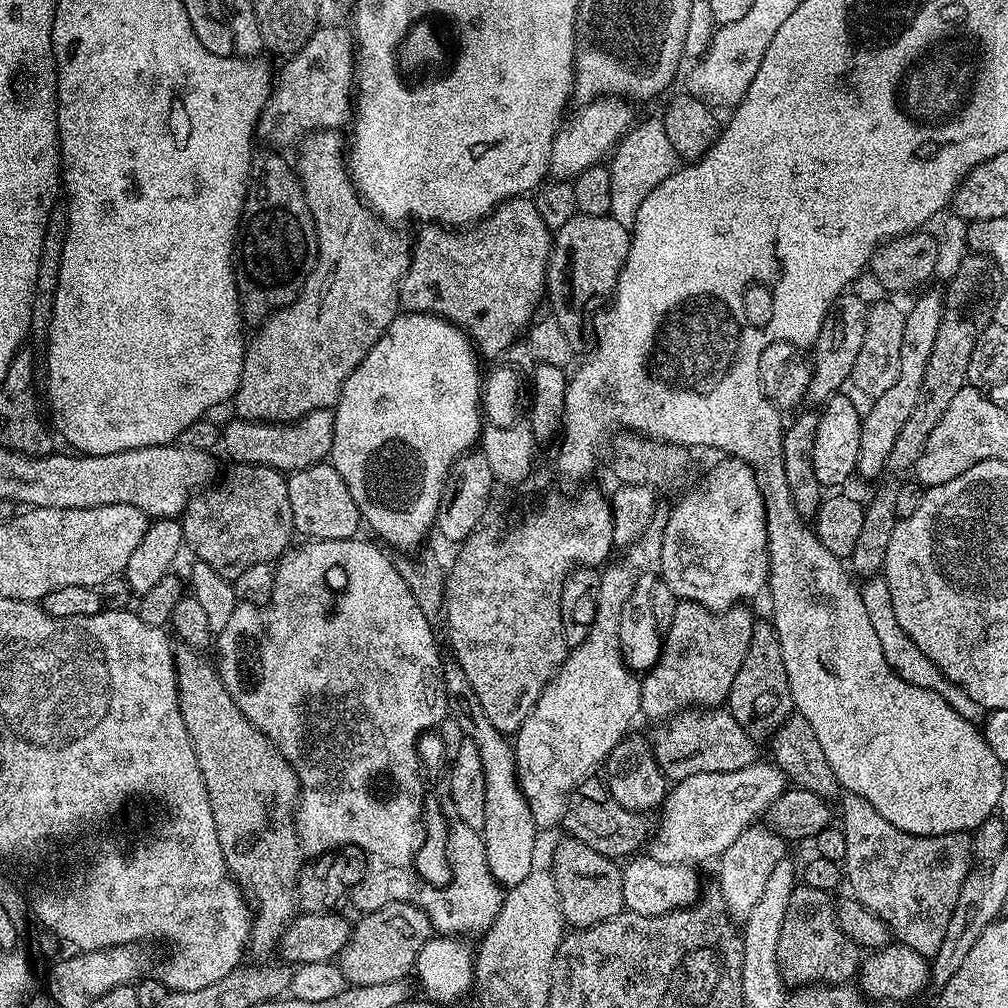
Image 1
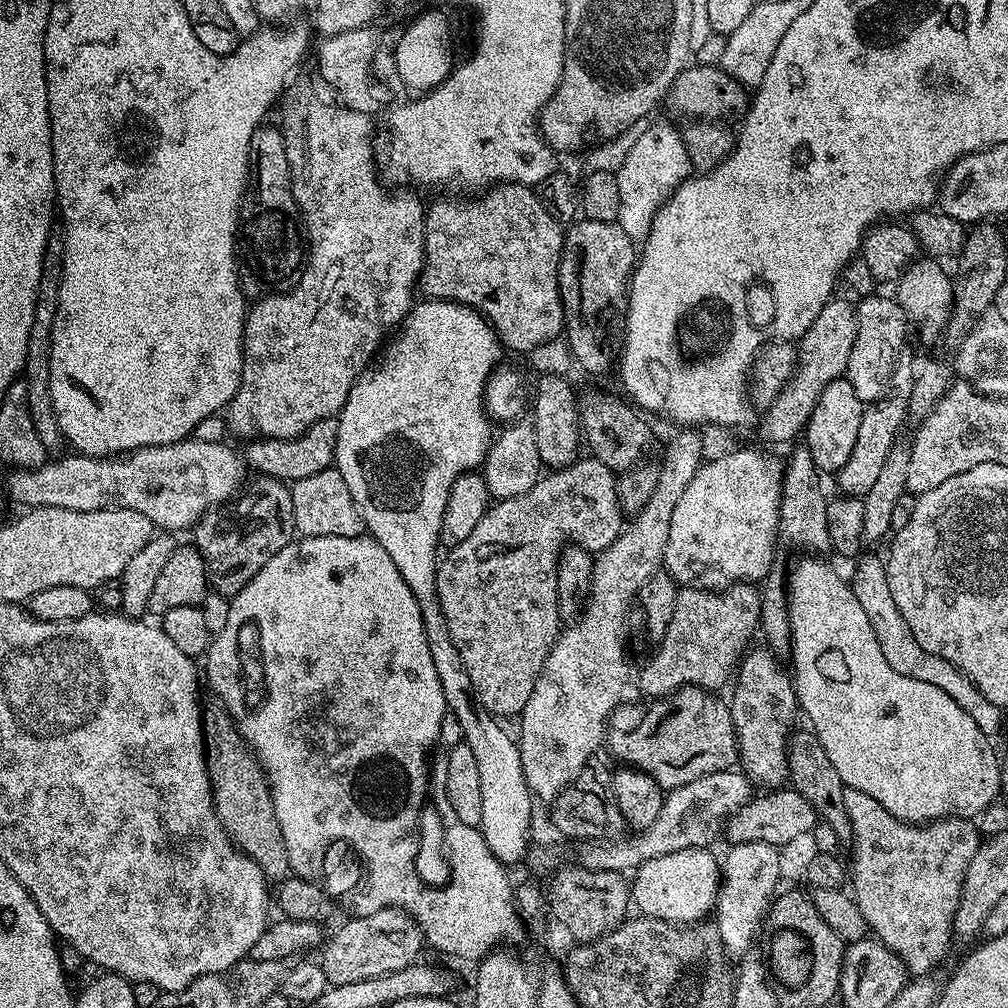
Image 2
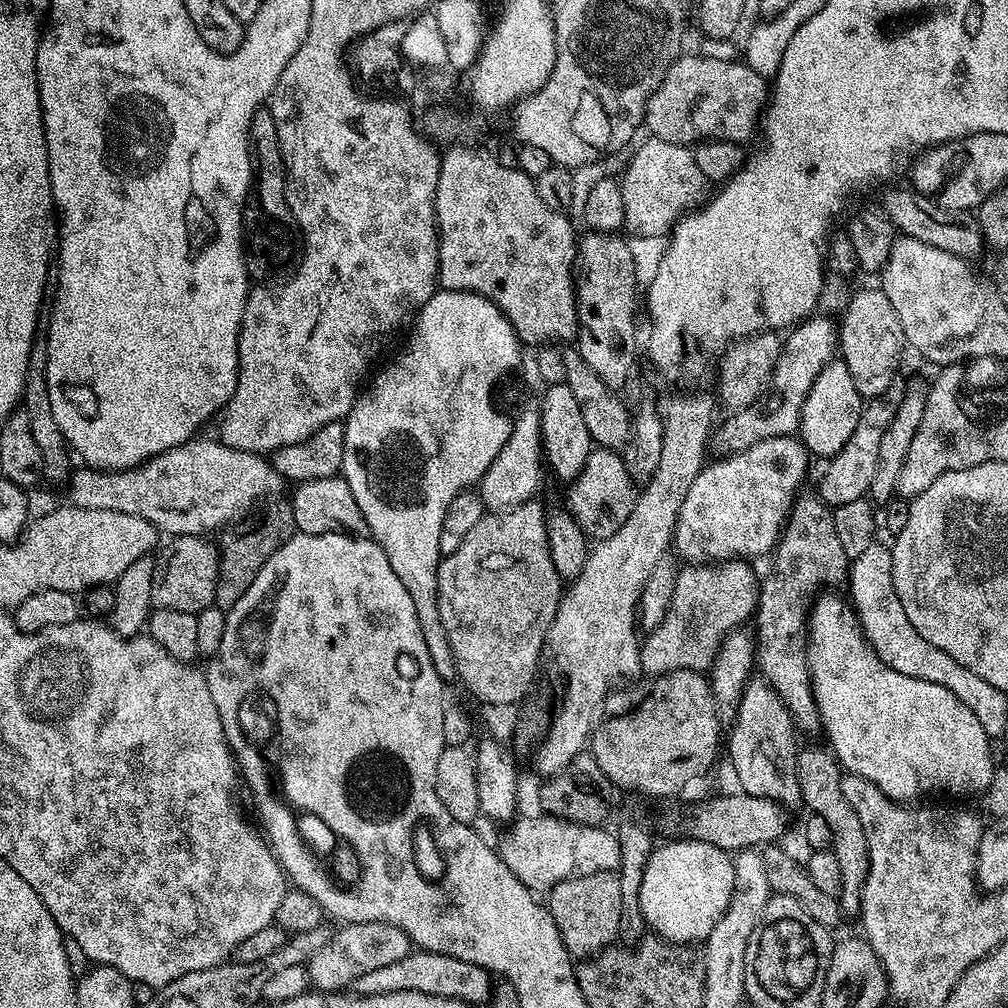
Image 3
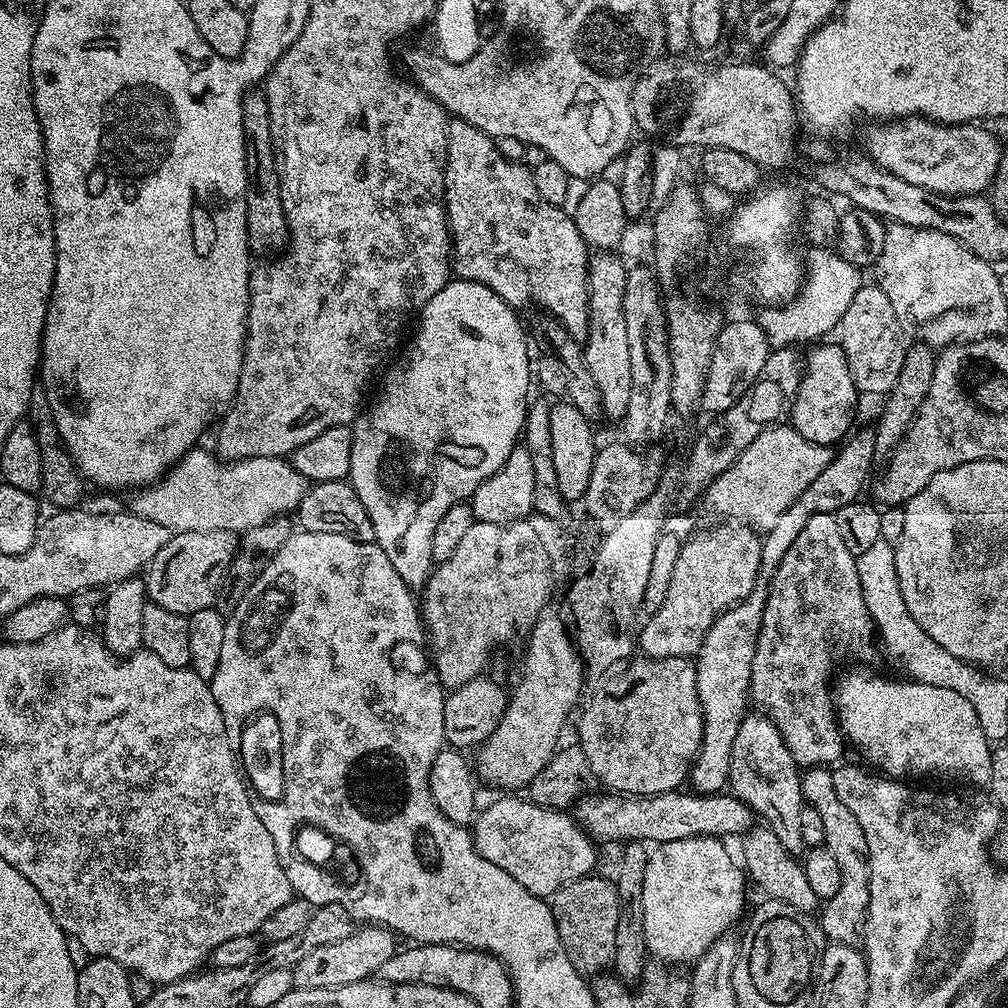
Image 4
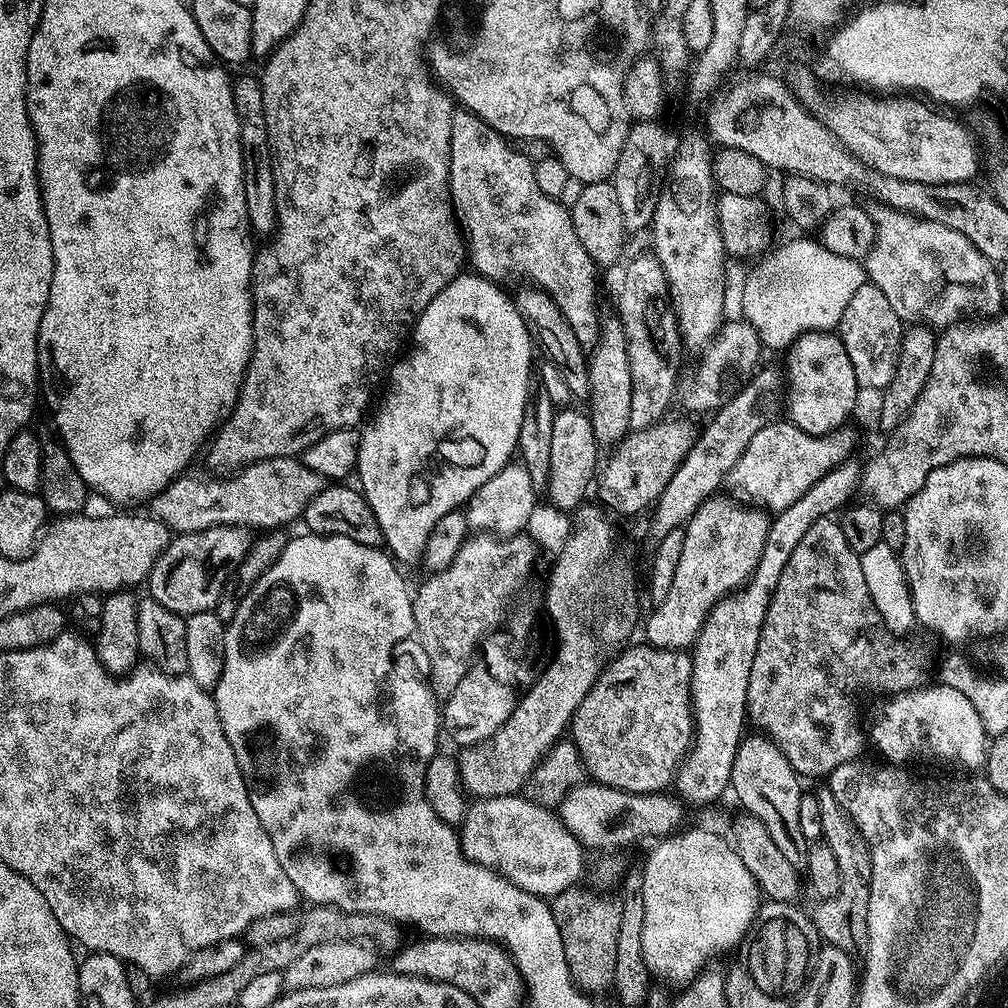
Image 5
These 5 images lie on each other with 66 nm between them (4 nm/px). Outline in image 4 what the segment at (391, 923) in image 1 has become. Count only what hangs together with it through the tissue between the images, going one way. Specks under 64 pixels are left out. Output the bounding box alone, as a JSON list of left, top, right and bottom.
[291,926,398,990]

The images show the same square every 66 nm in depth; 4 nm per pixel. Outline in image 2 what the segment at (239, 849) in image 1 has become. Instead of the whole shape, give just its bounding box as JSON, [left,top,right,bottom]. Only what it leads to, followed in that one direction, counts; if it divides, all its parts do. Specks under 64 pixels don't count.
[202,706,289,878]

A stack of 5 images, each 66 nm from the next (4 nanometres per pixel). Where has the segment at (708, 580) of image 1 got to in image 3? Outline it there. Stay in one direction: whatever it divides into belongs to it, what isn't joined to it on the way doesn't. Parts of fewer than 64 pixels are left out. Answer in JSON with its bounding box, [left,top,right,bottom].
[674,435,810,562]

